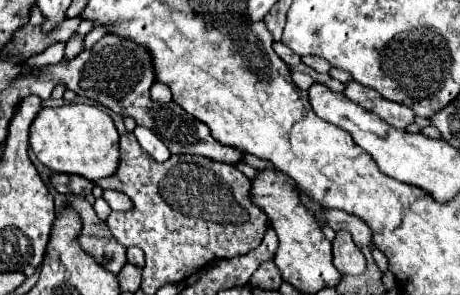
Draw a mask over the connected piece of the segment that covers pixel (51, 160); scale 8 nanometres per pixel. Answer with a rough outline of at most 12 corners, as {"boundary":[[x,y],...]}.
{"boundary":[[96,105],[44,107],[30,147],[90,181],[118,165],[118,131]]}

